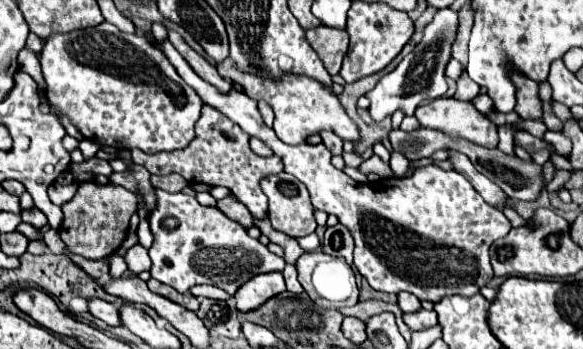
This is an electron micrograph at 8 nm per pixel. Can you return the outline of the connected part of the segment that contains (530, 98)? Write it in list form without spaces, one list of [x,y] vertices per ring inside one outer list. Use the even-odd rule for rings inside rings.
[[[514,72],[512,82],[516,84],[516,112],[522,120],[542,120],[542,102],[538,98],[538,84]]]

